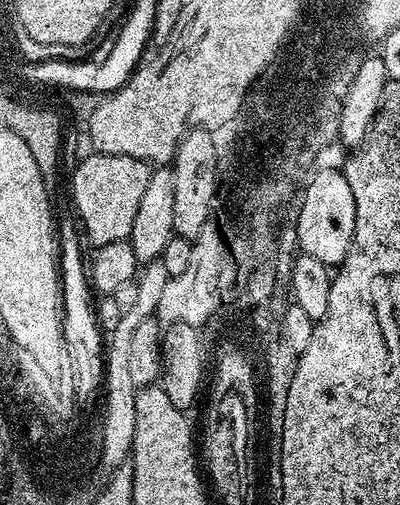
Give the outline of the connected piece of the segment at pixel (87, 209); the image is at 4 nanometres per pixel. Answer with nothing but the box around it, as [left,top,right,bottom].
[69,152,153,248]

